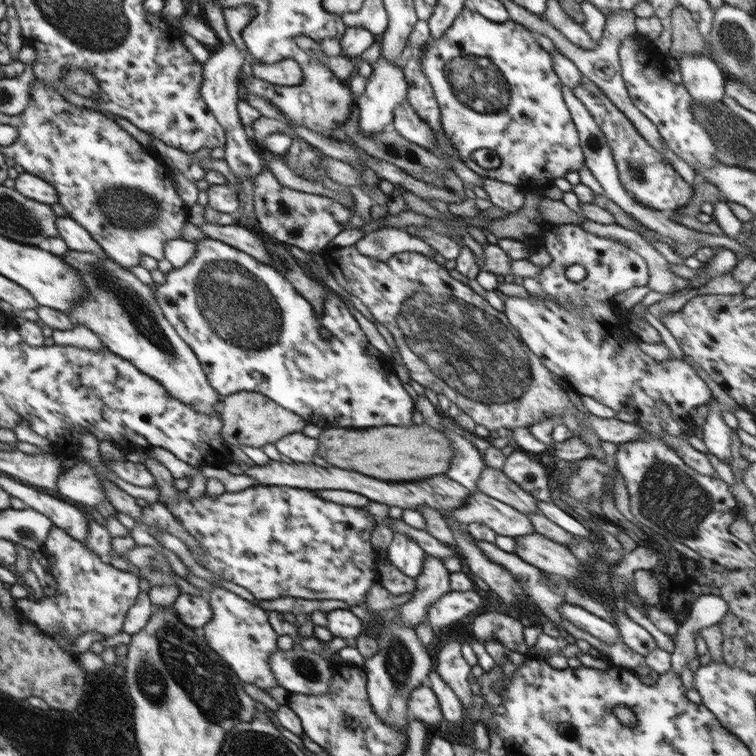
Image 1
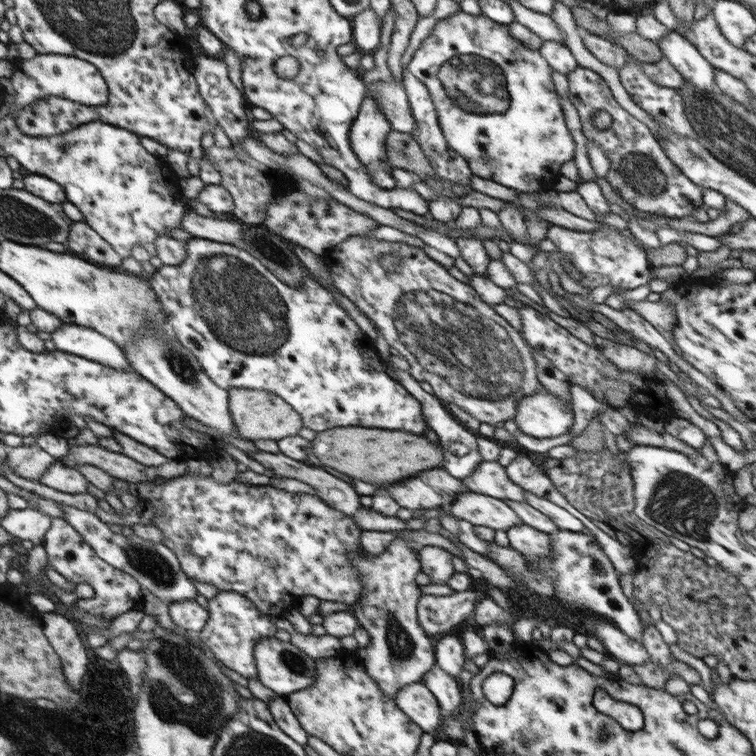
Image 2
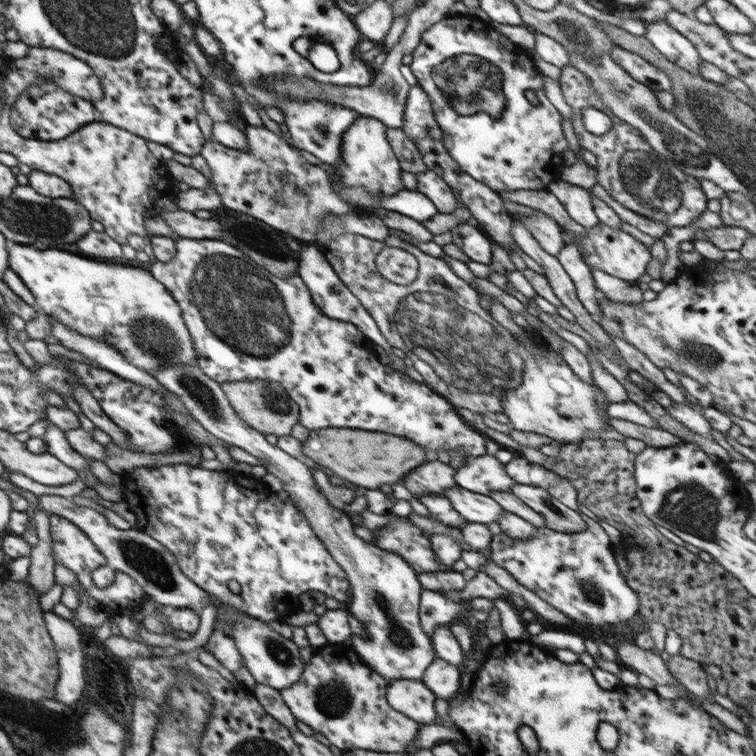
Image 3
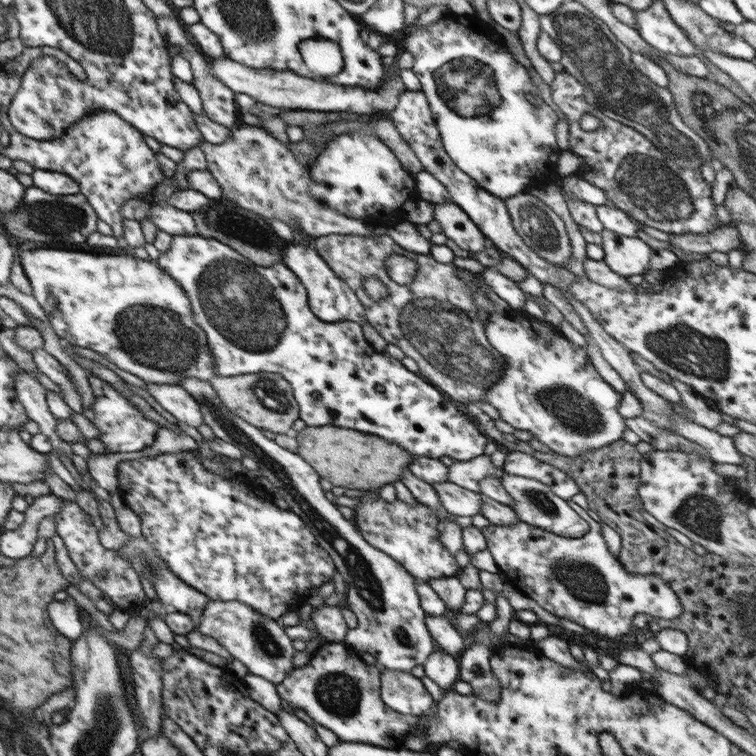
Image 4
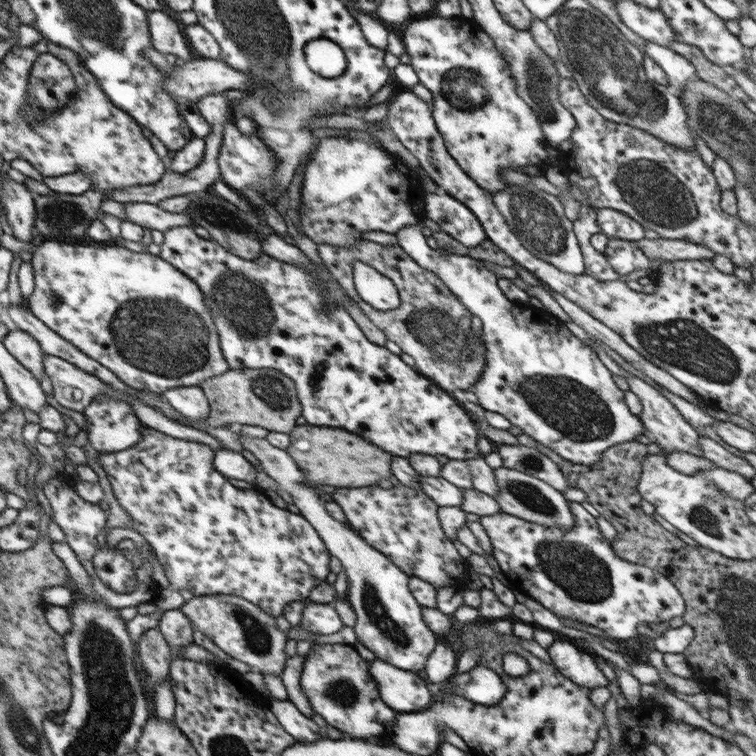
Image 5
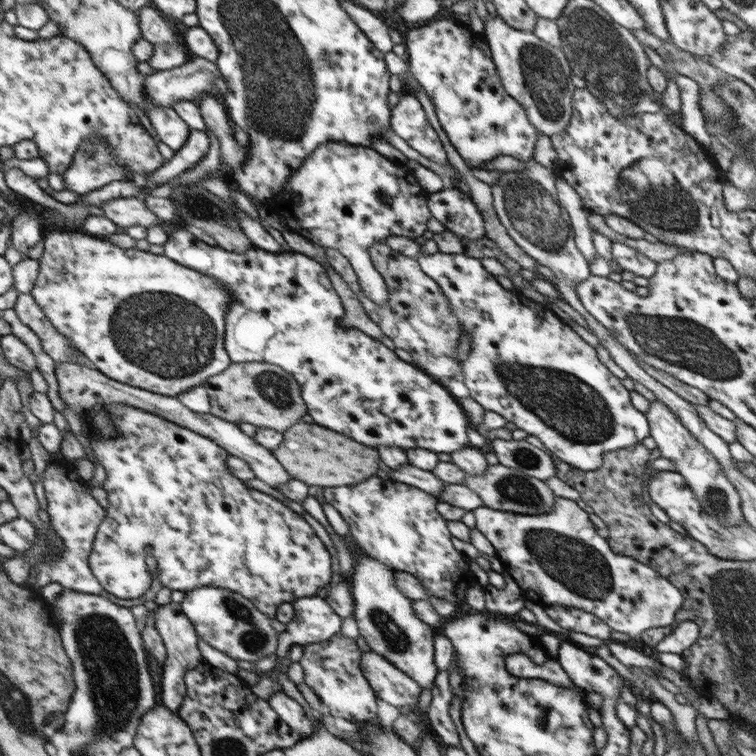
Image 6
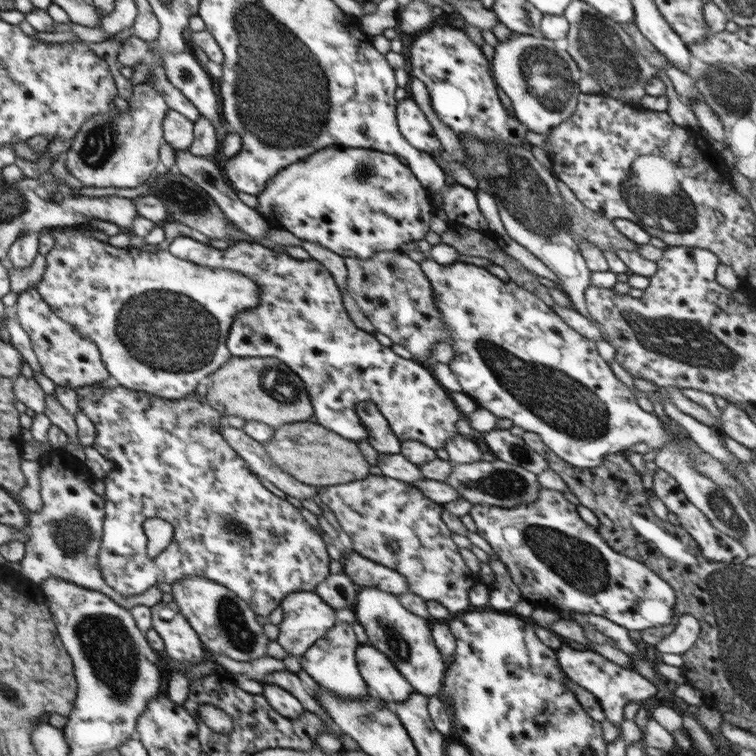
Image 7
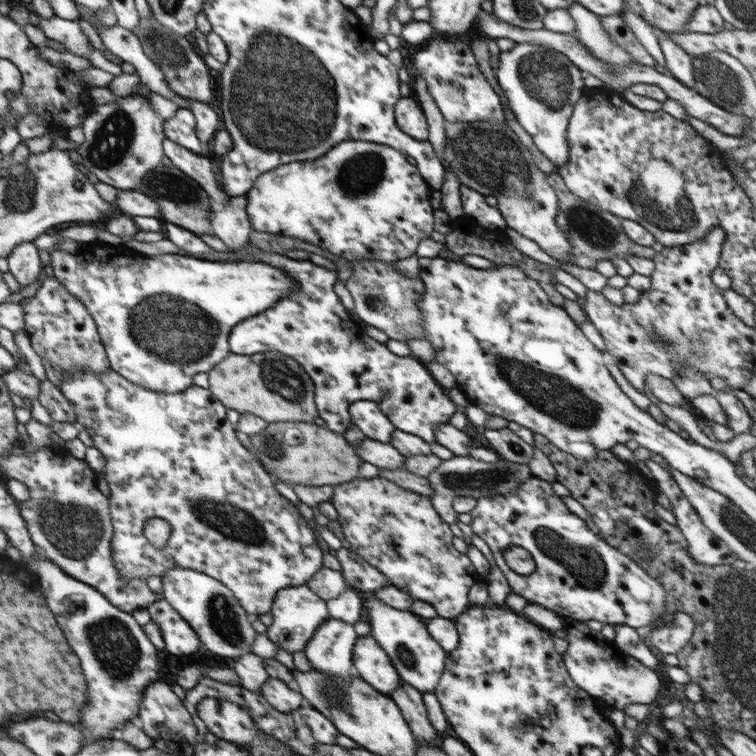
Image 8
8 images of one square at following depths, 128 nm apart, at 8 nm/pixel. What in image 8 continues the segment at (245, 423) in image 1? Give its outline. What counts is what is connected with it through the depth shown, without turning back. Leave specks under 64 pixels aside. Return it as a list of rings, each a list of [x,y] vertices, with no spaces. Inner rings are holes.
[[[276,350],[253,355],[230,353],[219,362],[209,373],[209,390],[212,395],[225,406],[226,410],[235,410],[240,415],[249,413],[262,418],[266,423],[311,423],[318,417],[317,406],[314,403],[315,387],[312,378],[304,372],[304,368],[290,356],[285,356]]]

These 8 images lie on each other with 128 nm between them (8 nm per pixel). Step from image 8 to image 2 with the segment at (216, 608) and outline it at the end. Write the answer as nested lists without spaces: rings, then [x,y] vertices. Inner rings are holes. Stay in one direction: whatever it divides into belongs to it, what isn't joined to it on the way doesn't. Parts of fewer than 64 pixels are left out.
[[[275,636],[258,640],[254,644],[254,661],[258,670],[258,679],[264,686],[271,688],[276,694],[285,696],[304,690],[314,684],[317,665],[315,659],[302,652],[291,641],[281,641]]]

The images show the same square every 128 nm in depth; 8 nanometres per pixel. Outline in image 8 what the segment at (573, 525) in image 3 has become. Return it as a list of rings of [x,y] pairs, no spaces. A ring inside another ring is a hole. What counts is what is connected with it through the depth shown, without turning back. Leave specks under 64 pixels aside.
[[[455,456],[451,460],[444,460],[443,464],[432,474],[426,476],[432,485],[434,496],[430,500],[443,522],[454,525],[457,520],[457,512],[453,509],[452,503],[456,497],[468,496],[470,498],[492,498],[492,496],[508,496],[510,492],[518,490],[520,484],[524,484],[533,474],[526,464],[509,462],[500,459],[499,462],[489,464],[476,458],[466,456]]]

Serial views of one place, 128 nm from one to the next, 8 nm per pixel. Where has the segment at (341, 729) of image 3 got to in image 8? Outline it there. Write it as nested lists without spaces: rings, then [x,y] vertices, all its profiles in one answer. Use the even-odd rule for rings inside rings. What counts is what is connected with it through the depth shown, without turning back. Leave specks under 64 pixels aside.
[[[328,618],[320,624],[303,651],[312,669],[318,673],[350,680],[357,675],[352,661],[352,650],[357,638],[353,625]]]

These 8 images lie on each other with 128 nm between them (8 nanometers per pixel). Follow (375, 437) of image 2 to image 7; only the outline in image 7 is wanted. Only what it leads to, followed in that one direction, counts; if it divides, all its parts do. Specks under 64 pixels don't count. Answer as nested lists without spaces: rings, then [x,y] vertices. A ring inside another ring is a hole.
[[[308,421],[280,426],[274,438],[264,442],[263,448],[282,471],[292,474],[296,480],[310,486],[334,486],[354,482],[370,474],[370,464],[362,456],[356,442],[344,440],[338,434],[332,434],[330,430],[324,430],[320,424]]]

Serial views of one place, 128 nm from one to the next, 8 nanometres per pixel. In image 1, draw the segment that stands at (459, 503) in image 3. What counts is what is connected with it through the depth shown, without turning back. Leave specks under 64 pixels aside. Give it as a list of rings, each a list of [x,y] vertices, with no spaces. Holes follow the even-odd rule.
[[[480,490],[471,492],[462,508],[444,509],[440,511],[440,514],[450,515],[451,518],[463,525],[470,522],[480,522],[494,530],[497,535],[513,539],[535,534],[534,526],[528,516]]]

